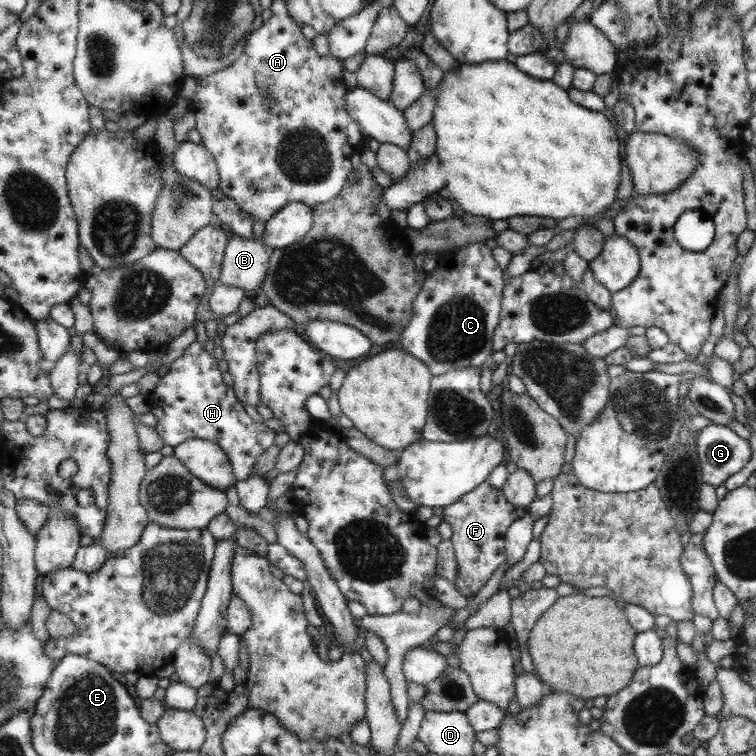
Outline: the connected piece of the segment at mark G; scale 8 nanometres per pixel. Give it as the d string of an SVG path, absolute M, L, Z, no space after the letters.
M709 423L697 433L696 446L703 483L719 486L749 462L749 444L737 438L729 426Z

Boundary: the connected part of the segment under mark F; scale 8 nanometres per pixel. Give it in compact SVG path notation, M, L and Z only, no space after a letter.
M482 482L471 492L464 494L460 501L443 507L441 512L442 521L449 524L453 532L450 540L457 565L454 588L469 600L485 585L489 576L505 562L507 552L503 552L503 536L517 516L511 503L503 498L501 489L493 488L487 482Z

